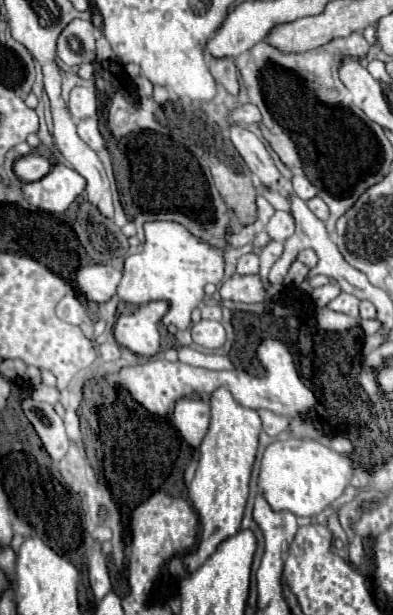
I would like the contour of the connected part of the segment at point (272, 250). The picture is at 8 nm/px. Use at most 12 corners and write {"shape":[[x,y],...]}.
{"shape":[[270,242],[260,254],[260,276],[270,288],[268,270],[282,254],[280,242]]}

